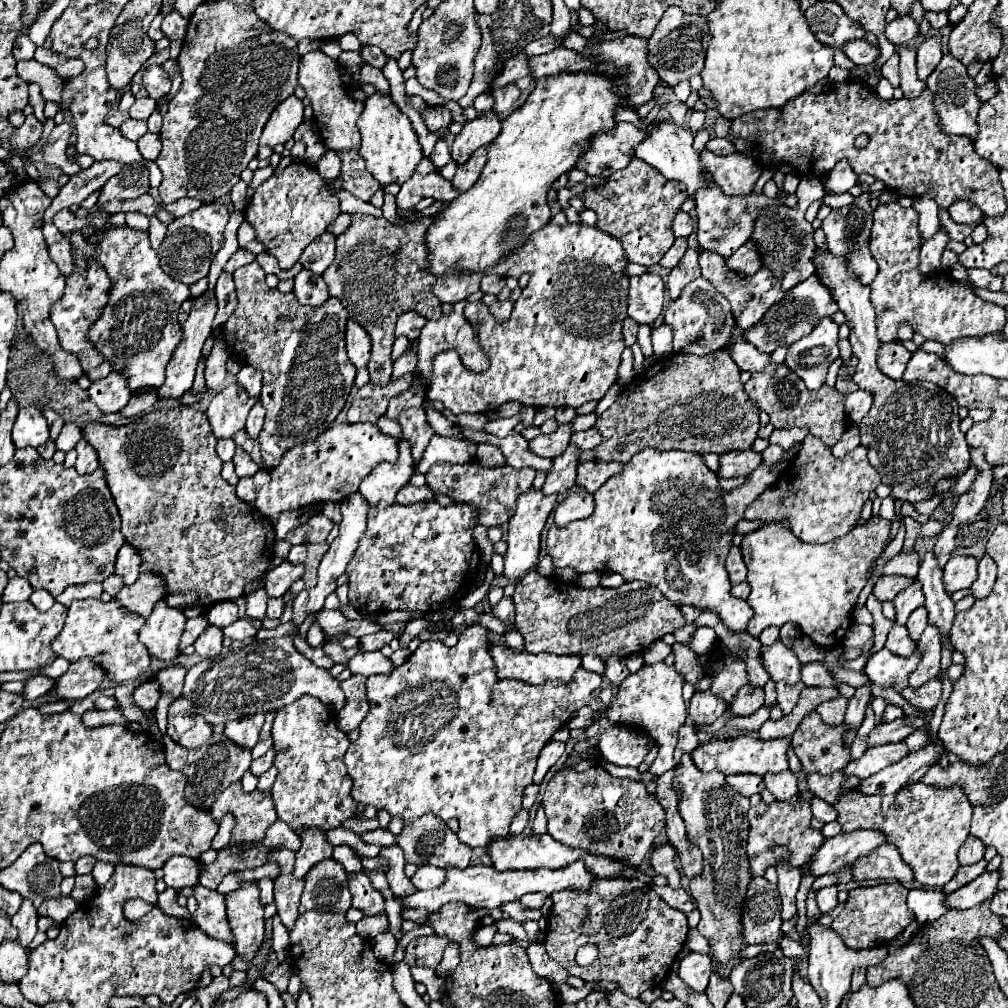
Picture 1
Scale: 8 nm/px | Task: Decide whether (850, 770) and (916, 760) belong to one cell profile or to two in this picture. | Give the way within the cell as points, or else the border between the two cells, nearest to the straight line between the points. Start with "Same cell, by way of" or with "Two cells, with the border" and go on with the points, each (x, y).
Two cells, with the border (861, 779), (865, 780), (877, 774), (880, 770), (896, 764), (896, 762), (899, 762), (911, 753)

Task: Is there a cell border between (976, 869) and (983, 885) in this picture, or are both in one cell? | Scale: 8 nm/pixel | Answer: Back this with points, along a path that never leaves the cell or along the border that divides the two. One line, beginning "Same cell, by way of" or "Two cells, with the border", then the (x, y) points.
Two cells, with the border (947, 895), (969, 884), (986, 871)

